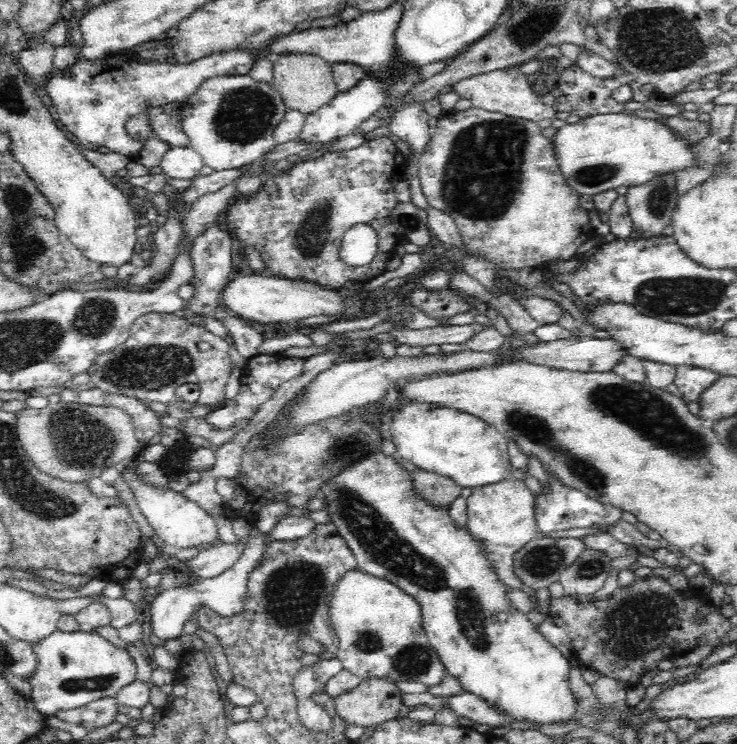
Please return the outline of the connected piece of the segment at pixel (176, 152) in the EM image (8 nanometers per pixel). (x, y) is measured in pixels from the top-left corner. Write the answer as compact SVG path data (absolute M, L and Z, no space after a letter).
M170 146L159 164L172 178L196 178L205 164L203 158L190 146Z

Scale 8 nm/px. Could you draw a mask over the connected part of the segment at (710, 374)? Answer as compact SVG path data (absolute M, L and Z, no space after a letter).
M689 364L675 366L674 384L678 386L684 399L697 401L702 392L719 377L717 372Z

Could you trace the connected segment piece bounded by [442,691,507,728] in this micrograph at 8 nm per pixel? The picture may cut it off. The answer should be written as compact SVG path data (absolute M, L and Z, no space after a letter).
M464 691L442 697L442 708L458 717L470 718L474 723L487 724L491 728L507 724L503 716L490 708L486 701Z

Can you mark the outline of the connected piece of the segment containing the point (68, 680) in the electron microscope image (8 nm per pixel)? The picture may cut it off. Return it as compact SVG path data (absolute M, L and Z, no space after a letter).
M58 629L46 638L31 643L35 661L33 671L25 680L32 689L28 697L42 715L53 715L58 710L74 710L100 697L114 697L115 692L135 680L136 665L128 651L114 647L98 632L63 632Z

